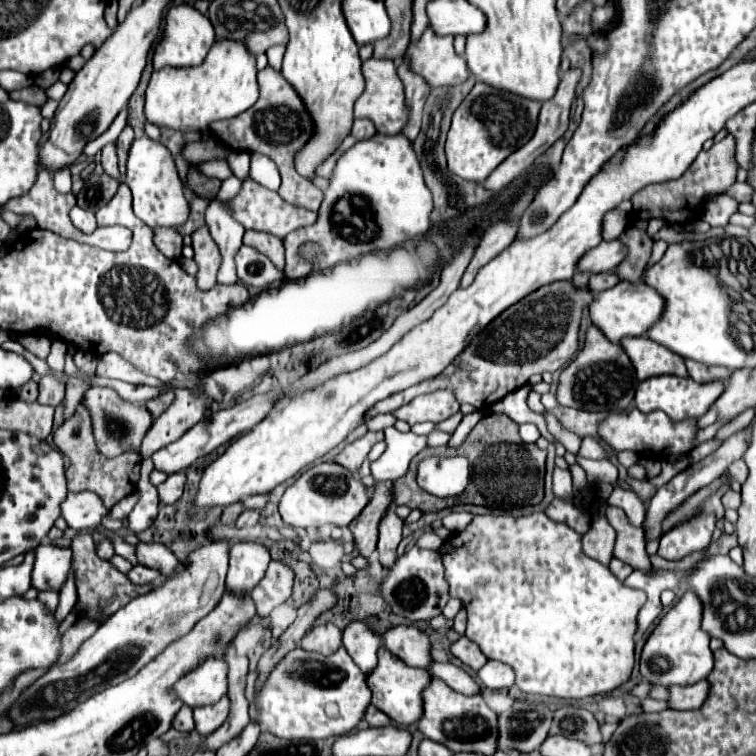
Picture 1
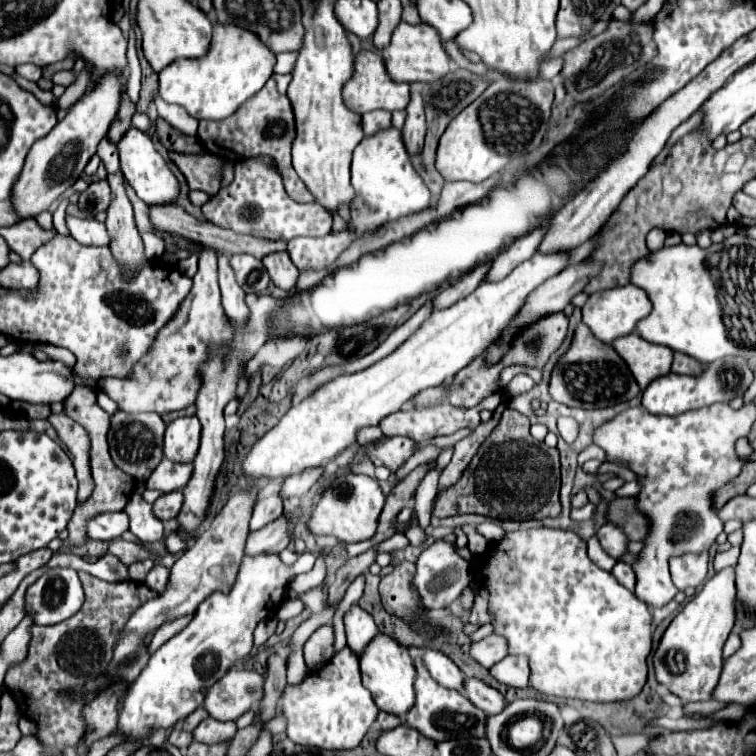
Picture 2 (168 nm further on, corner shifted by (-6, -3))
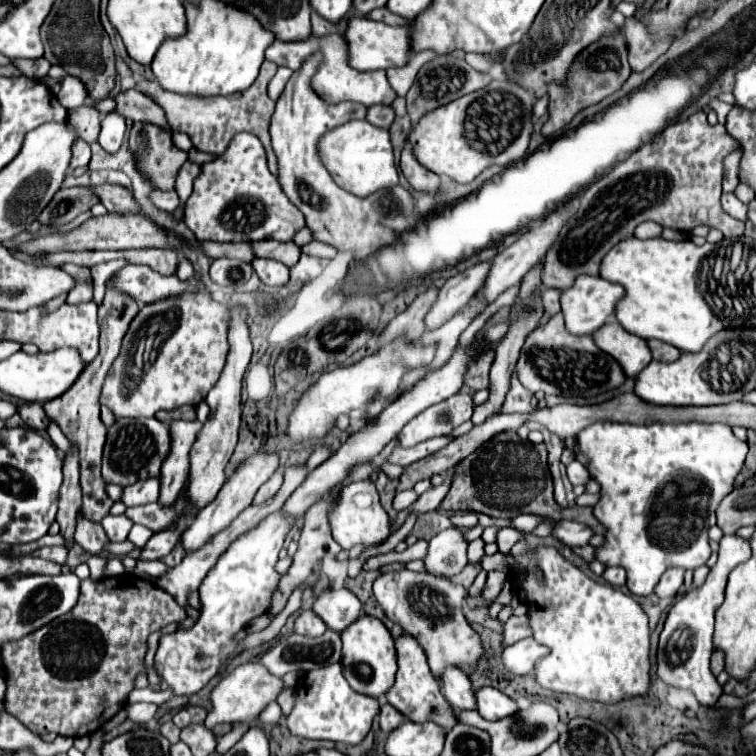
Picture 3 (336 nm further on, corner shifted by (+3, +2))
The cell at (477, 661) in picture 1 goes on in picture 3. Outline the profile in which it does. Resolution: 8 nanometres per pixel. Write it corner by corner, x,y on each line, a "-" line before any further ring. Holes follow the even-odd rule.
512,615
504,625
504,645
512,645
524,637
530,637
528,615
522,615
522,617

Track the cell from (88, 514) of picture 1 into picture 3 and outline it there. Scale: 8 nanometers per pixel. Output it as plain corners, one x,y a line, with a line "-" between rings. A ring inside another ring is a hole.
106,515
106,517
102,519
102,527
104,527
104,531
108,533
108,539
110,539
110,541
118,541
118,543
120,543
120,541
126,541
132,523
130,523
130,519
128,519
126,515
118,515
118,517

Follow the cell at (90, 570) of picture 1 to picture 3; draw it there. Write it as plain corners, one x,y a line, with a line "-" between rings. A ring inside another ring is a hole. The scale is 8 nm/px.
124,573
100,581
84,579
78,603
72,611
68,611
60,619
54,619
40,631
26,635
20,641
2,645
8,685
4,699
6,711
20,723
30,727
30,731
34,731
36,735
46,731
64,737
82,737
96,733
126,705
136,677
140,673
148,673
144,663
148,651
148,635
186,617
186,609
178,607
172,595
166,595
166,591
162,591
158,585
140,579
138,575

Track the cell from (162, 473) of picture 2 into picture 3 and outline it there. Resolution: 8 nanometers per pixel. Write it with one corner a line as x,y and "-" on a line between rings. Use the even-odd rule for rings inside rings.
148,479
124,487
120,501
126,507
138,507
138,505
158,501
158,495
160,495
160,479

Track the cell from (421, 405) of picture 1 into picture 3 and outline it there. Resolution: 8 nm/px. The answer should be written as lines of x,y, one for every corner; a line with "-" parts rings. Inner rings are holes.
452,395
450,399
444,399
442,403
436,403
410,419
400,431
398,441
402,447
414,447
430,437
450,435
456,427
472,417
472,411
474,403
470,395

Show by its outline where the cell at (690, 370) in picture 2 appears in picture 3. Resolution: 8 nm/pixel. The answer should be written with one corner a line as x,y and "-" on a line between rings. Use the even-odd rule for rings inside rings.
650,339
650,341
648,341
648,347
650,347
652,357
654,357
656,361
674,361
674,359
678,359
678,355
680,355
680,349
676,349
674,345
662,343
662,341
658,341
658,339

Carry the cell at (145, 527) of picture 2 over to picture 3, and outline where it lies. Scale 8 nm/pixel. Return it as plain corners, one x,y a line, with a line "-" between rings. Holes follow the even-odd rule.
134,525
134,527
130,529
128,541
132,541
132,543
134,543
134,547
142,549
142,547
146,545
146,541
150,539
150,535
152,535
152,531
150,531
150,529
146,529
146,527
142,527
142,525

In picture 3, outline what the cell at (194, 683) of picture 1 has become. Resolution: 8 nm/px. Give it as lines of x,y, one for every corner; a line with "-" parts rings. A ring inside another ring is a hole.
258,661
244,663
244,665
236,667
230,675
224,675
218,681
216,689
212,691
212,709
208,711
204,725
208,729
212,729
218,723
236,723
236,721
258,719
258,715
272,701
276,701
276,697
282,693
282,689
284,689
282,677
276,677
270,671
266,671
266,667
262,667
262,663
258,663

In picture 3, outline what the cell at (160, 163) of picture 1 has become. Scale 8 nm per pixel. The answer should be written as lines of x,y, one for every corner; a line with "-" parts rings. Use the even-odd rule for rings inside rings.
116,111
108,113
102,121
100,121
100,135
98,135
98,143
114,153
118,151
118,147
122,145
124,141
124,135
126,135
126,123
124,123
124,117
118,115

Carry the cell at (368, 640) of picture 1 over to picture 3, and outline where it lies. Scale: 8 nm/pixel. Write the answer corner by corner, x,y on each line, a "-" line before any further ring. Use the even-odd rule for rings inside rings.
330,587
316,597
314,613
328,625
328,629
340,633
362,615
362,603
346,587
342,589

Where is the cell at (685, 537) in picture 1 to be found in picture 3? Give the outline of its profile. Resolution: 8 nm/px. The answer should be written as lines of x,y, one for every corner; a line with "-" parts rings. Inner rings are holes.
668,569
662,579
658,581
658,587
654,587
654,593
660,599
668,599
668,597
676,597
680,585
684,581
684,569

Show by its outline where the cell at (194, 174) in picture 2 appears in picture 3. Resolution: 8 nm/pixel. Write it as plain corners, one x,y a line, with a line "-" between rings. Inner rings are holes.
132,123
130,131
128,131
128,149
134,155
136,167
146,175
150,187
162,189
162,191
174,189
178,169
188,159
188,153
180,151
172,143
172,131
170,129
162,129
162,127
152,125
152,123

